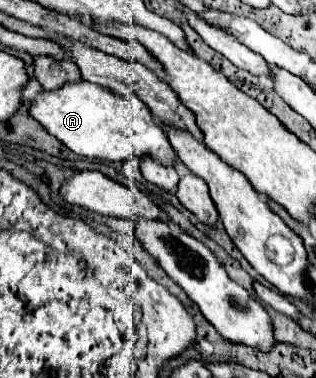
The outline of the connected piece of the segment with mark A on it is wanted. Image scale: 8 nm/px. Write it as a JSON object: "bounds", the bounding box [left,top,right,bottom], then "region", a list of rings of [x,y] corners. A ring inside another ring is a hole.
{"bounds":[30,81,182,167],"region":[[[88,81],[68,83],[56,91],[40,93],[30,107],[30,113],[40,121],[50,135],[60,139],[76,155],[102,161],[128,161],[128,157],[152,157],[162,165],[182,167],[176,157],[168,135],[154,121],[148,105],[144,105],[136,95],[116,95],[102,85],[92,85]]]}

